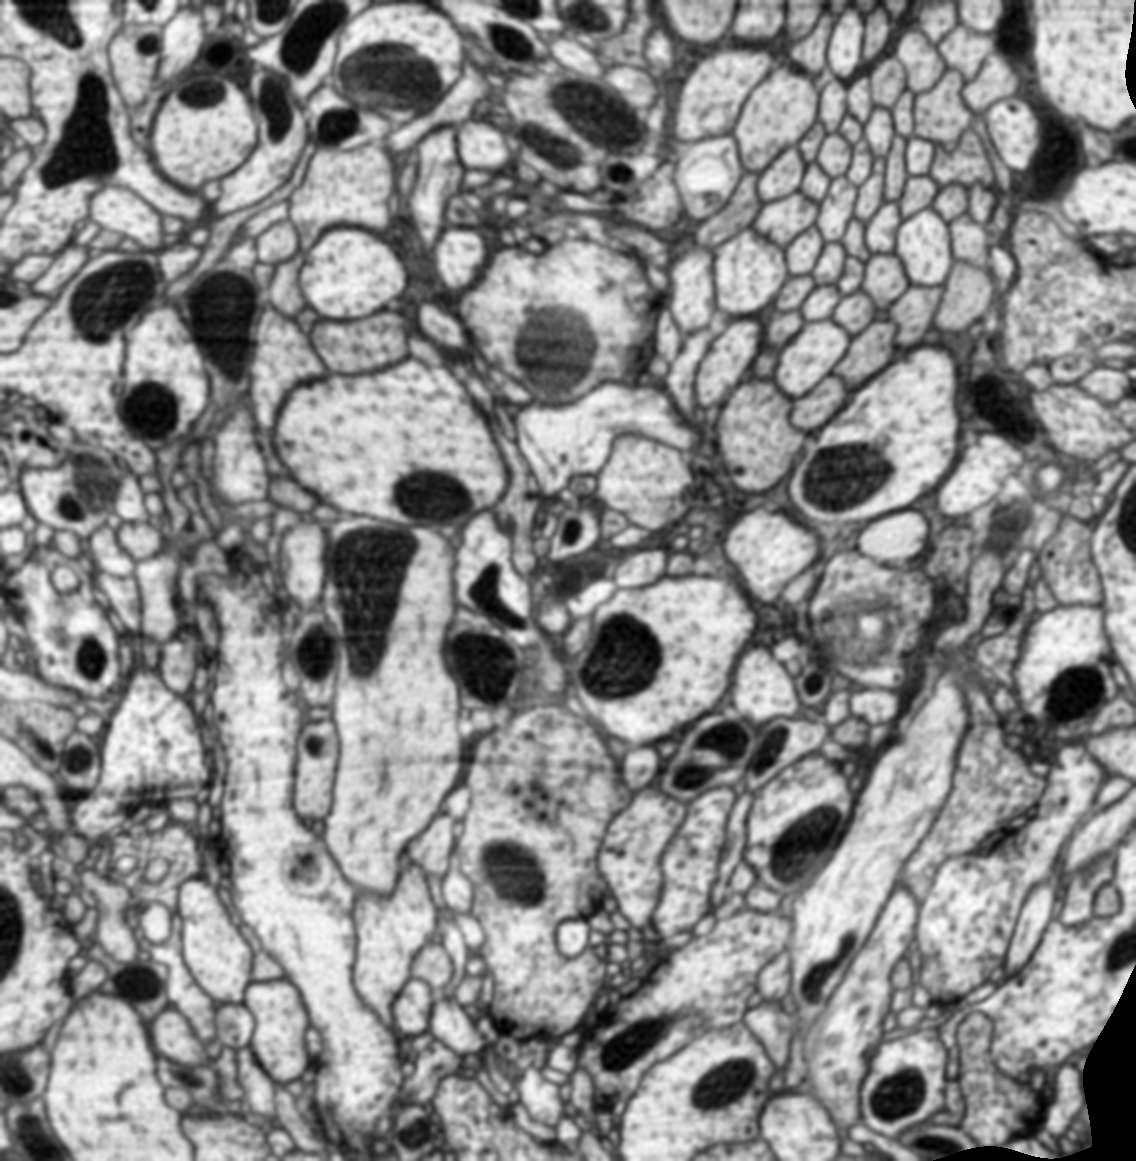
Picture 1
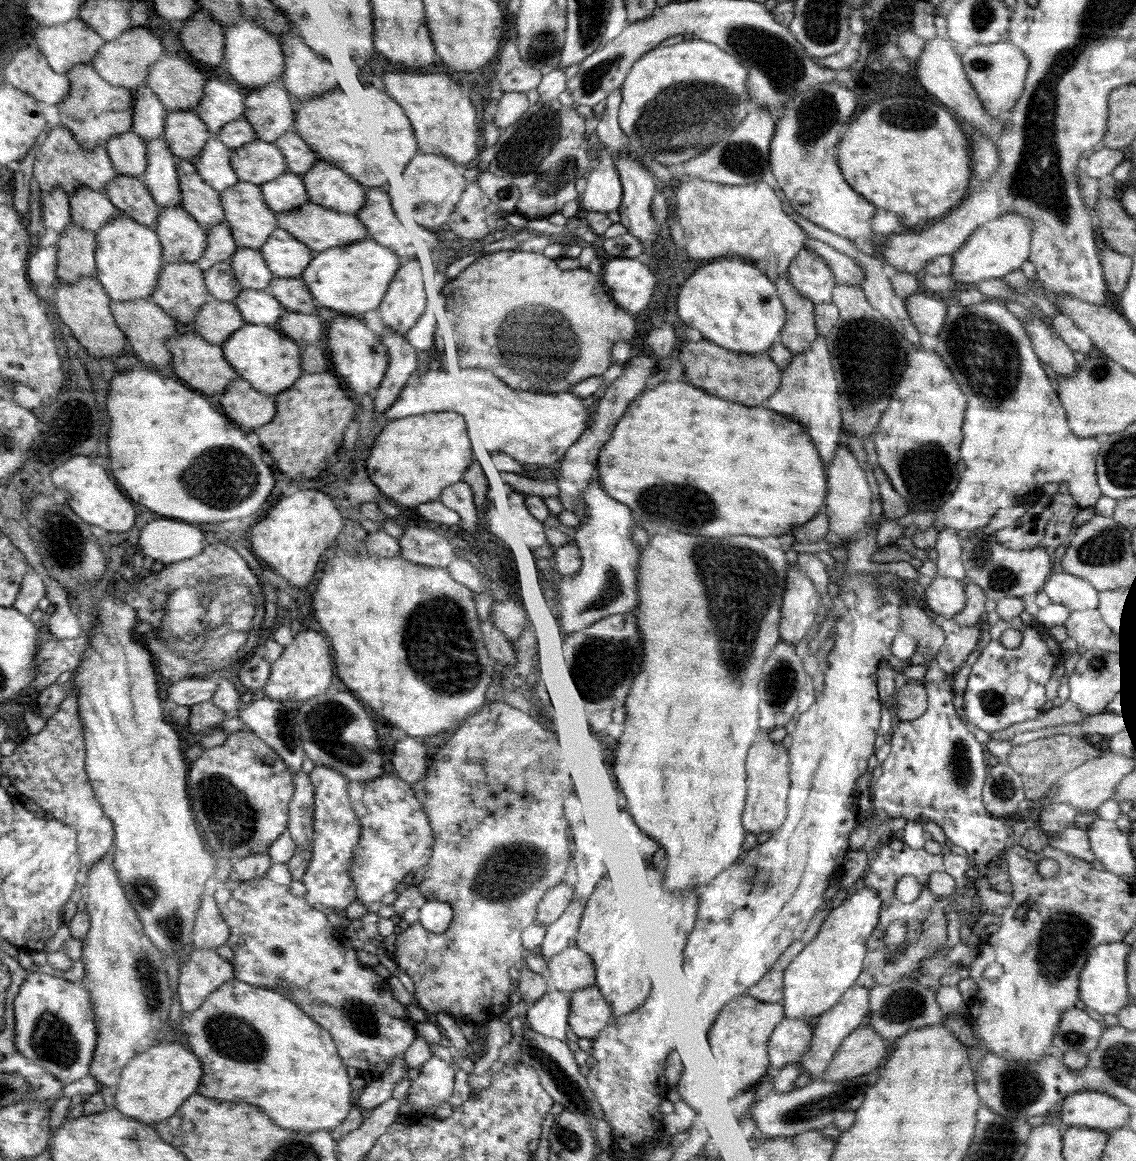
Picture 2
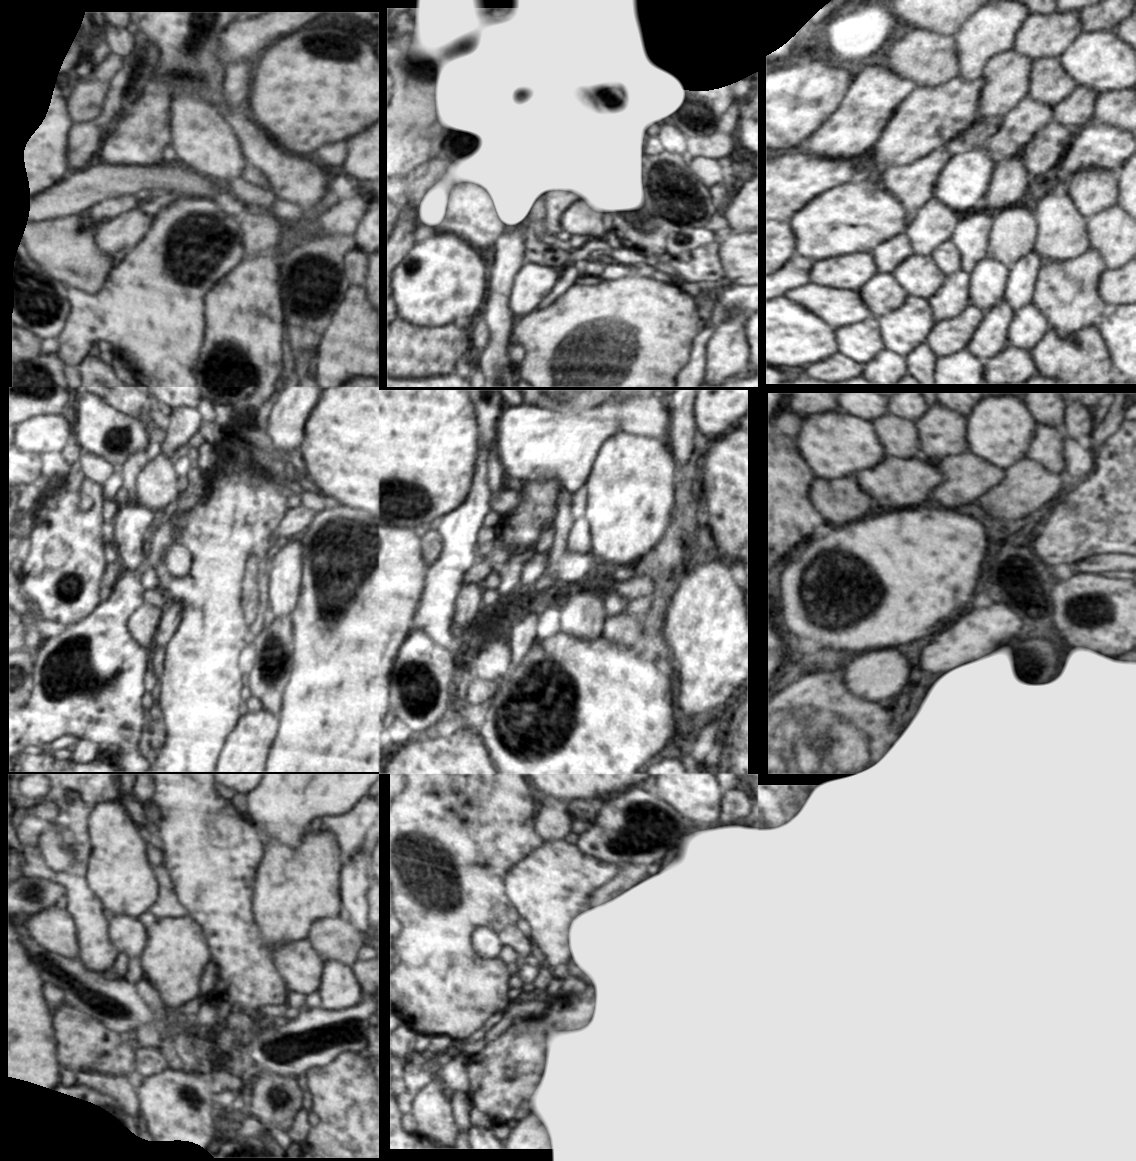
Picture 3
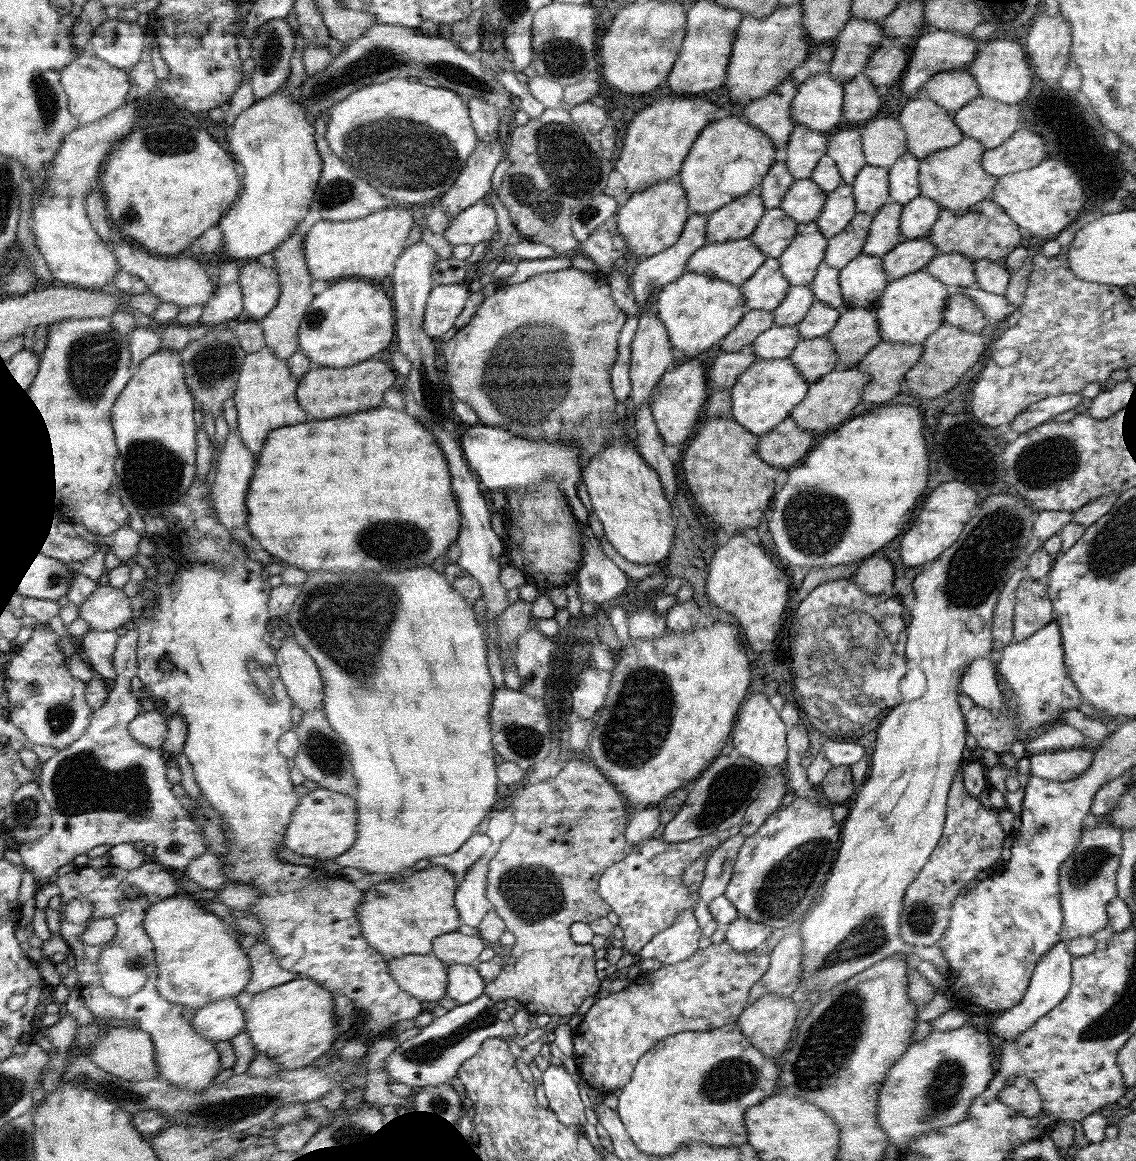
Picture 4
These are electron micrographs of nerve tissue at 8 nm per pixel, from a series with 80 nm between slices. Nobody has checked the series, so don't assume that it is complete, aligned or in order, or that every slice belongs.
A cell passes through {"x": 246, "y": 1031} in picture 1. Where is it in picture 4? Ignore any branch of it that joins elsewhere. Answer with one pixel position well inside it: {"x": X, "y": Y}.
{"x": 218, "y": 1017}

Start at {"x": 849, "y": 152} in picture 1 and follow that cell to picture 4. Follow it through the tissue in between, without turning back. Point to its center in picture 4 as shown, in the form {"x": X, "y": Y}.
{"x": 805, "y": 202}

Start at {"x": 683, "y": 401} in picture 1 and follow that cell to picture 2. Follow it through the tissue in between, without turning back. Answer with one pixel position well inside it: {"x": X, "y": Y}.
{"x": 401, "y": 365}

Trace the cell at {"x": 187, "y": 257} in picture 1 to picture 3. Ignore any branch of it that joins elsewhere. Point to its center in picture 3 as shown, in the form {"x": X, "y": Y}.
{"x": 259, "y": 232}

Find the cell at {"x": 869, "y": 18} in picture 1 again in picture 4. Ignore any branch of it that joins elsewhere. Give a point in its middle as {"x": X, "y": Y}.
{"x": 863, "y": 102}

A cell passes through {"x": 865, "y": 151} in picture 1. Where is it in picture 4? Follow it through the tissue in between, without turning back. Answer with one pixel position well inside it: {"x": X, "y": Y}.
{"x": 840, "y": 211}

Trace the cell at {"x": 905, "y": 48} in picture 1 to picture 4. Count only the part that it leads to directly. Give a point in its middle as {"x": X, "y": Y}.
{"x": 930, "y": 128}

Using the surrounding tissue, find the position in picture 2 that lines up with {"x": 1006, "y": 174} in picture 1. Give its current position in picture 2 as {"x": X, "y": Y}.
{"x": 19, "y": 166}

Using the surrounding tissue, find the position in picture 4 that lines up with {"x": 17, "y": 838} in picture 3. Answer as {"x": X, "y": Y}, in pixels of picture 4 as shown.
{"x": 73, "y": 970}

